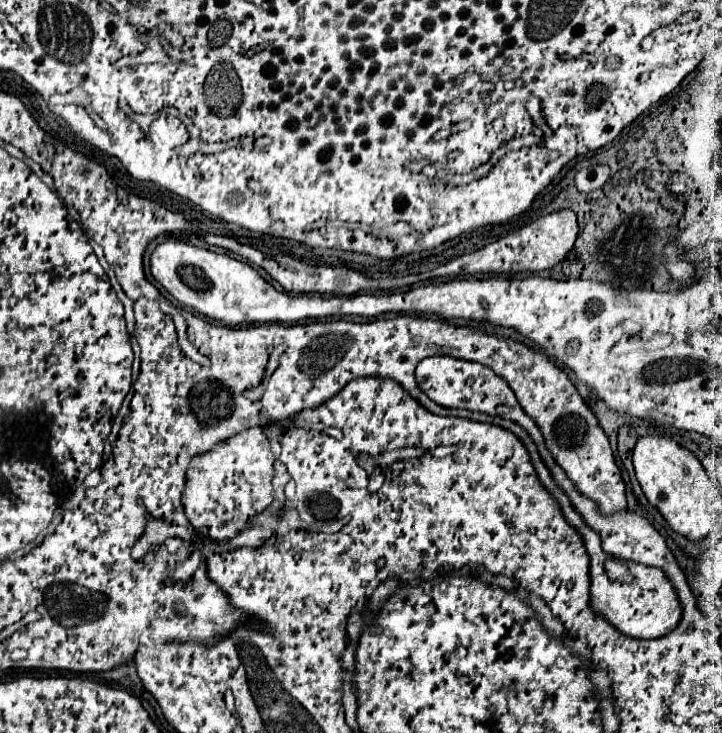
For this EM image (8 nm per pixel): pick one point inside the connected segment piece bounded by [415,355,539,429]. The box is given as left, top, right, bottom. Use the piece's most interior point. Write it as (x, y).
(456, 383)

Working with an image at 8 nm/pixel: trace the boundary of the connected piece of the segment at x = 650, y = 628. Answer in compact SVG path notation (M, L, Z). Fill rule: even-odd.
M593 545L591 605L597 607L597 613L603 615L605 619L609 619L611 625L615 625L615 629L619 629L621 633L625 633L625 635L631 633L631 637L639 637L639 639L655 639L655 637L661 637L661 635L667 635L669 631L673 631L681 621L683 607L679 603L675 587L671 585L669 577L663 573L663 569L631 563L631 567L629 567L631 577L627 581L611 579L605 571L607 557L609 555L603 549L597 549L597 545ZM603 601L611 601L609 607Z

